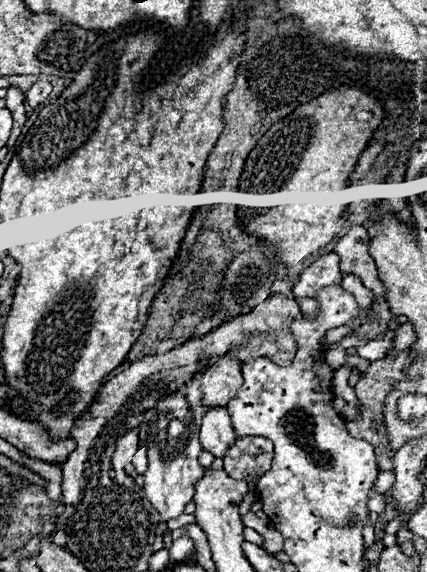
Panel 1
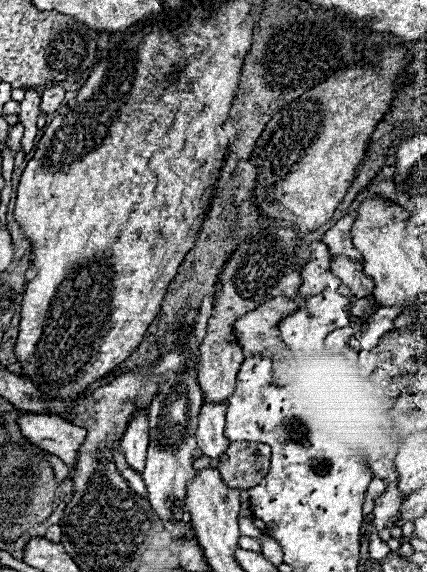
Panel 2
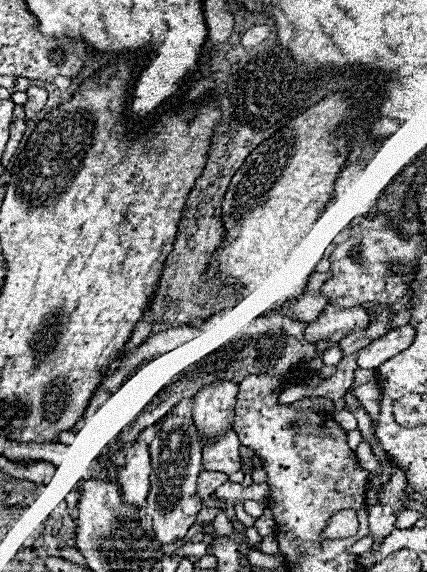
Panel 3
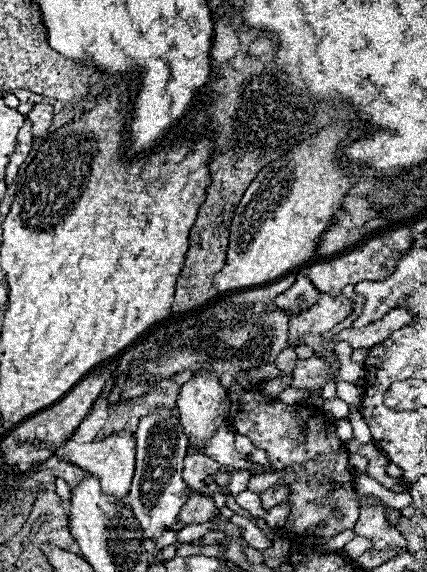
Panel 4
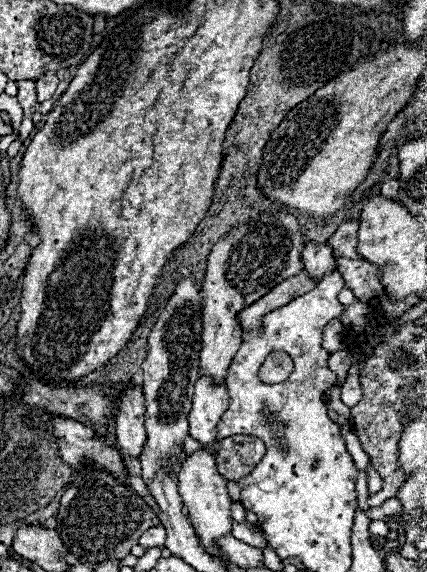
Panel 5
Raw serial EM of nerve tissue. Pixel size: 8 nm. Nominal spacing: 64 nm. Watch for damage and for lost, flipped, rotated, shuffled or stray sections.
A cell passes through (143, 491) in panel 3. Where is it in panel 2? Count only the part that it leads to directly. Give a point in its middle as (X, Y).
(135, 441)

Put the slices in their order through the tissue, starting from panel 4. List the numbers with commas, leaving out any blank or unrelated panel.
4, 3, 1, 2, 5

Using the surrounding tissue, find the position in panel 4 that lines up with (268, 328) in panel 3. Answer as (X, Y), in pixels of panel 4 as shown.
(256, 311)

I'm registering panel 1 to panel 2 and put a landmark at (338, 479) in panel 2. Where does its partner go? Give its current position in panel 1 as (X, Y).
(340, 474)

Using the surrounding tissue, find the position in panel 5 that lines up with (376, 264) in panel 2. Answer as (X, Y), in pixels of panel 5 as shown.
(381, 271)

